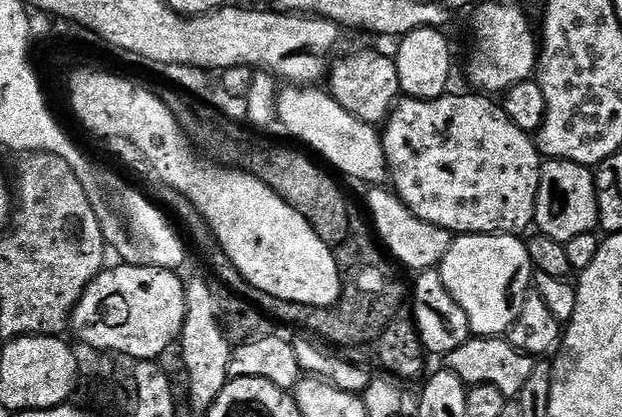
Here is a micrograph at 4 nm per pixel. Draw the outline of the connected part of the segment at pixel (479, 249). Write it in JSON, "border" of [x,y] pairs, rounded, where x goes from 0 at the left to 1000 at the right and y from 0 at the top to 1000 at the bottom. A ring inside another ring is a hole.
{"border":[[[738,564],[719,602],[709,657],[715,693],[722,693],[728,722],[748,741],[748,760],[762,801],[777,808],[801,796],[796,794],[801,784],[818,787],[825,770],[831,770],[850,698],[849,691],[828,688],[822,667],[852,671],[857,643],[846,580],[839,571],[825,564]],[[764,717],[777,717],[765,755]]]}

